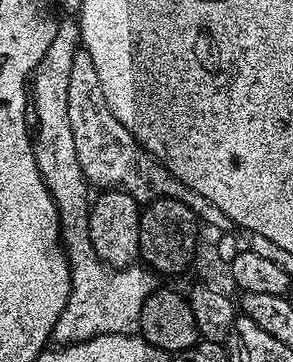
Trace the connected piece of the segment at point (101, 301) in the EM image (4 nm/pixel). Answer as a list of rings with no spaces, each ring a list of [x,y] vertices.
[[[71,16],[64,18],[67,19],[59,22],[57,36],[53,36],[53,44],[49,44],[49,52],[45,52],[41,64],[37,64],[33,72],[33,77],[29,82],[29,98],[33,103],[33,145],[37,168],[41,172],[41,180],[45,180],[45,188],[49,188],[55,201],[55,207],[59,213],[59,237],[71,269],[69,300],[61,316],[57,316],[57,324],[53,328],[51,337],[60,346],[71,346],[75,342],[84,342],[106,334],[134,335],[139,329],[141,308],[153,289],[153,283],[151,283],[153,274],[150,269],[139,264],[109,269],[99,259],[89,240],[89,220],[87,219],[89,183],[87,177],[81,172],[81,164],[77,164],[77,144],[73,144],[73,128],[69,128],[69,71],[73,68],[73,56],[80,47],[81,39],[78,21]]]

